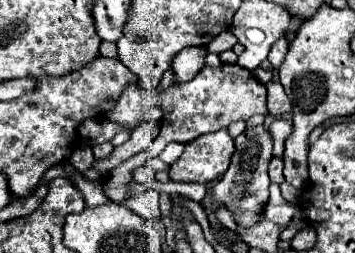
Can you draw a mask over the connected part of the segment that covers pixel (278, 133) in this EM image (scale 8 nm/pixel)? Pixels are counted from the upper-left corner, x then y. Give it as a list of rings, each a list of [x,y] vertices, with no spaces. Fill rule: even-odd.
[[[279,119],[279,121],[275,121],[275,123],[271,125],[269,131],[271,131],[273,143],[275,143],[275,147],[273,147],[273,157],[283,157],[283,151],[285,151],[285,137],[291,133],[291,125]]]

